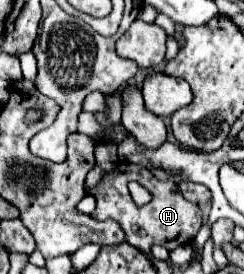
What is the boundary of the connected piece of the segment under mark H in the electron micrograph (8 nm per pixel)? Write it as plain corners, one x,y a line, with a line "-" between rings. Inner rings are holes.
118,162
116,168
112,172
106,172
104,178
92,186
86,188
86,194
96,198
96,210
92,212
92,216
96,220
118,220
128,236
128,242
138,248
140,252
148,254
150,248
154,244
164,246
166,250
174,250
176,244
188,244
200,230
202,226
202,212
196,204
188,202
178,190
176,190
176,182
172,178
168,180
158,180
154,176
152,170
142,168
138,164
130,164
130,162
-
136,180
140,182
144,188
148,188
152,192
152,200
146,206
136,206
130,192
128,192
128,182

